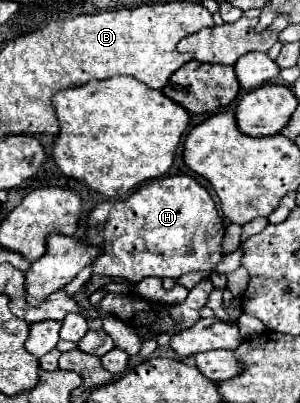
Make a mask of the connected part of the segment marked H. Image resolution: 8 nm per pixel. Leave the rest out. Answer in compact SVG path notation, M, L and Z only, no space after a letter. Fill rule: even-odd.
M176 174L160 180L152 180L140 186L132 196L120 202L102 202L88 216L86 236L92 244L104 248L94 260L92 270L100 276L120 276L132 282L140 282L146 276L178 278L194 270L214 270L222 260L220 242L224 236L224 222L214 206L212 196L192 176Z

